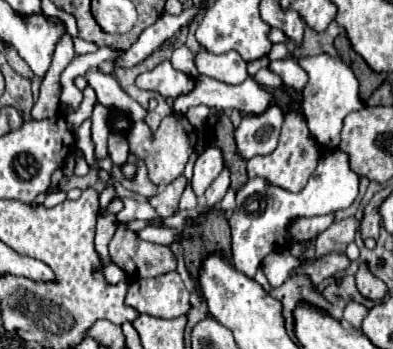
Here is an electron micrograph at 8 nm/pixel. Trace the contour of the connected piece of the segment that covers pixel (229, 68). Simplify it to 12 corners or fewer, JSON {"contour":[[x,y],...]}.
{"contour":[[234,50],[196,54],[200,74],[226,84],[248,78],[246,62]]}

